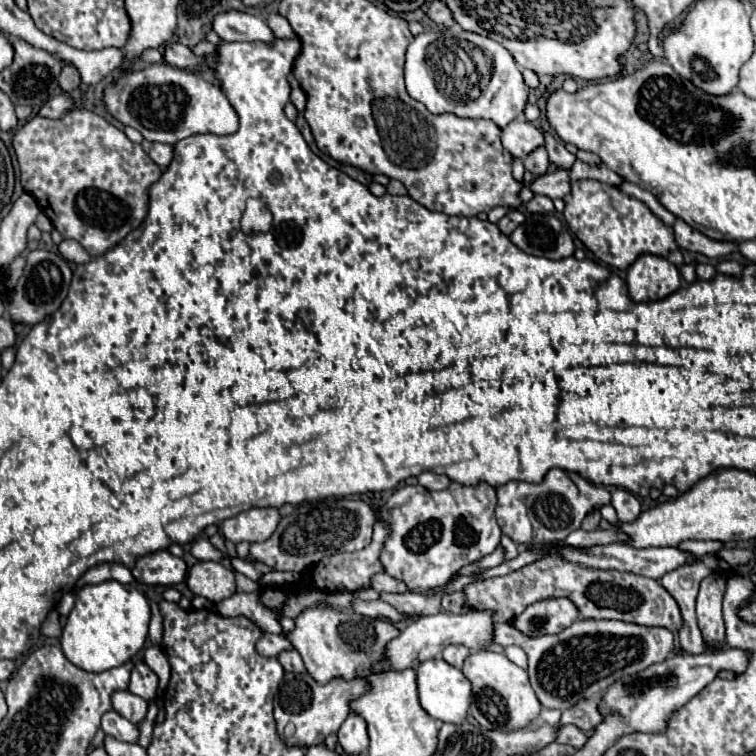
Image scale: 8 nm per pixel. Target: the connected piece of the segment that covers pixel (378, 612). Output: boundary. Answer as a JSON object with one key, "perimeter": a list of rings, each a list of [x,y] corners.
{"perimeter":[[[355,599],[355,601],[353,601],[353,611],[355,611],[355,613],[361,613],[361,615],[365,615],[365,617],[387,617],[387,619],[393,621],[393,623],[405,619],[403,613],[399,613],[399,611],[393,609],[389,603],[383,603],[383,601],[367,603],[367,601]]]}

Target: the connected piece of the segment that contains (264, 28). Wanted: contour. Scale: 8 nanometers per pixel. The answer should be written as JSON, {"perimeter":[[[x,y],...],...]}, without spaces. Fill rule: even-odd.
{"perimeter":[[[229,9],[227,13],[217,13],[213,21],[213,31],[225,41],[265,41],[275,39],[269,25],[249,13]]]}

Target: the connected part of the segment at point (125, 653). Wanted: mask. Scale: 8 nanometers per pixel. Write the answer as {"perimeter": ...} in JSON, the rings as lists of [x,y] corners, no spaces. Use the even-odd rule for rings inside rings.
{"perimeter":[[[103,581],[99,585],[85,585],[77,589],[77,603],[67,617],[61,635],[61,649],[65,657],[85,671],[105,671],[131,661],[147,639],[149,603],[137,589],[119,581]]]}

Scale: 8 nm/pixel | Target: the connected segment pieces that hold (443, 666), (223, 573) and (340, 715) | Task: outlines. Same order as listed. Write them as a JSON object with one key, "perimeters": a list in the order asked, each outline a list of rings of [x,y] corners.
{"perimeters":[[[[443,659],[423,661],[417,669],[417,687],[419,687],[419,701],[433,719],[455,725],[465,721],[471,705],[471,683],[459,669],[447,665]]],[[[197,561],[187,575],[187,587],[213,603],[219,603],[235,593],[235,573],[215,561]]],[[[285,673],[279,691],[275,695],[275,723],[277,723],[277,733],[283,735],[283,727],[287,723],[295,725],[295,733],[289,739],[283,739],[285,745],[289,747],[311,747],[311,745],[321,745],[323,739],[331,733],[337,733],[341,723],[349,715],[349,701],[363,695],[369,689],[365,679],[353,679],[353,681],[343,681],[343,679],[333,679],[327,685],[319,685],[309,673]]]]}

